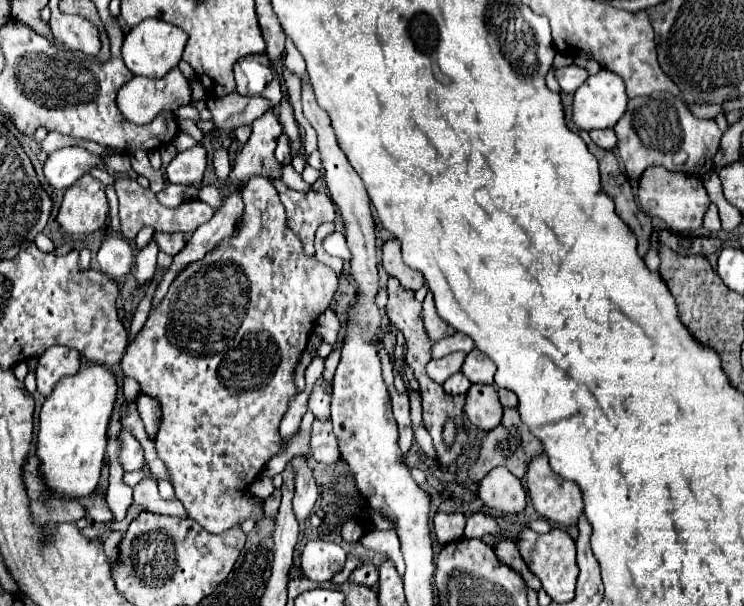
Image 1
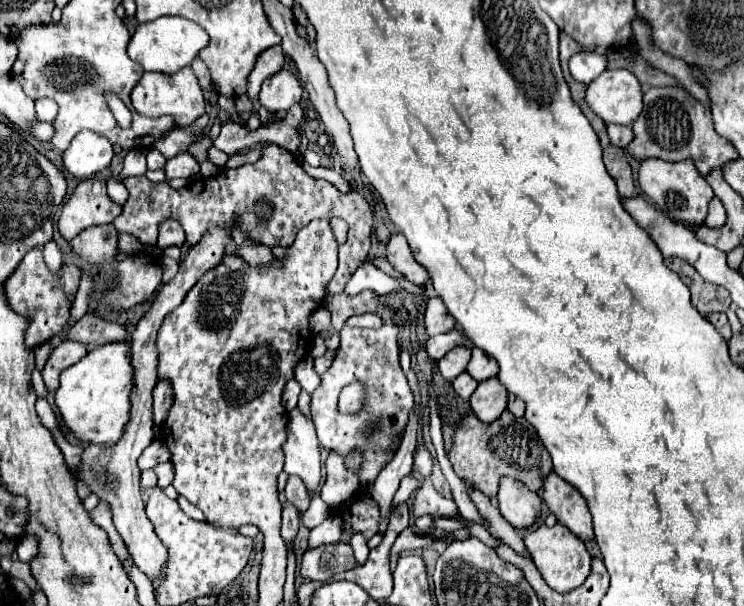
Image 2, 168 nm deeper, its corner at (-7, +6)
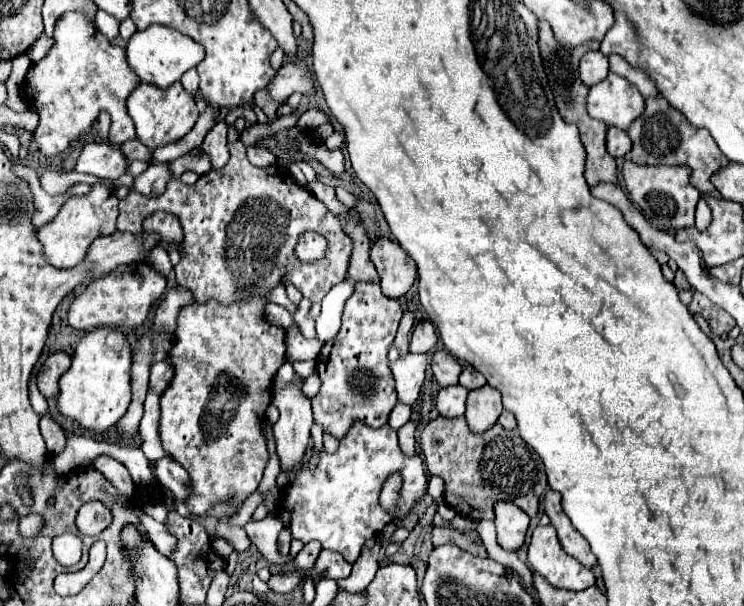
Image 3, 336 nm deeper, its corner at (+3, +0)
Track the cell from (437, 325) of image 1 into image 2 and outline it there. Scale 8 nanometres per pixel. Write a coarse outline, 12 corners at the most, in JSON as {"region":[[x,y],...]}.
{"region":[[439,297],[427,299],[427,333],[447,333],[457,321]]}

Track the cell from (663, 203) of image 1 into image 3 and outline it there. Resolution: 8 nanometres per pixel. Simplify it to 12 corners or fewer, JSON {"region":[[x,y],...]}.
{"region":[[623,165],[631,201],[657,229],[695,225],[689,167]]}

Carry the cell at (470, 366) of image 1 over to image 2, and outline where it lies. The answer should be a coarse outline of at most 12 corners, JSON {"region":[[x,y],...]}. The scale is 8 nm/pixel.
{"region":[[473,349],[467,373],[475,381],[497,375],[497,361]]}

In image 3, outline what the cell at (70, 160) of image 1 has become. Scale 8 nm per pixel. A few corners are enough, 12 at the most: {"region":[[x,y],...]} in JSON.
{"region":[[85,143],[75,171],[115,181],[127,173],[119,147]]}

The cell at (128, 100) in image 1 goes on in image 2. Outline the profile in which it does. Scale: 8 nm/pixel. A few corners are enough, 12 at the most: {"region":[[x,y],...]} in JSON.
{"region":[[191,67],[145,73],[131,91],[145,117],[185,127],[205,113]]}

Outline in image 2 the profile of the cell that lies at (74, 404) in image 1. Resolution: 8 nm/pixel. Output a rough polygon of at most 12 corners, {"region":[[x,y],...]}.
{"region":[[103,345],[61,373],[55,403],[81,443],[129,419],[131,353]]}

